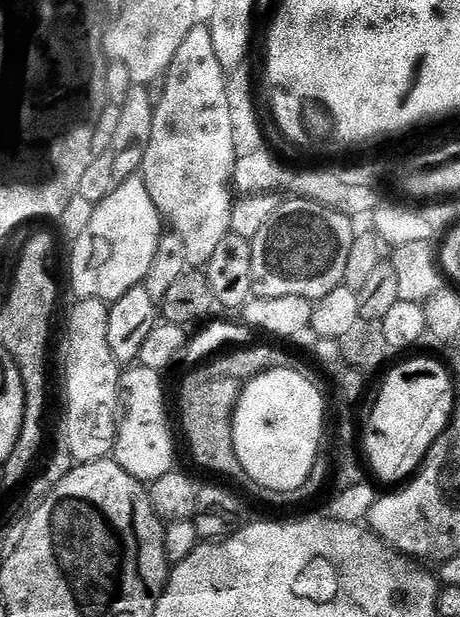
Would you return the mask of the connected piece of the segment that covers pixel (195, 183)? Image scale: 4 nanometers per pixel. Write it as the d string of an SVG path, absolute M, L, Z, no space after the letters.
M196 23L189 34L185 34L185 42L181 42L177 54L173 54L173 62L165 75L168 80L165 94L155 105L153 134L149 137L149 150L145 150L141 178L159 215L169 225L170 231L180 236L188 265L206 266L217 251L221 238L231 232L232 176L237 159L227 93L229 72L217 58L217 50L213 50L213 34L206 23Z

